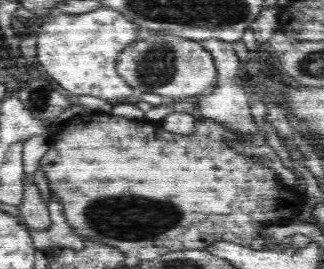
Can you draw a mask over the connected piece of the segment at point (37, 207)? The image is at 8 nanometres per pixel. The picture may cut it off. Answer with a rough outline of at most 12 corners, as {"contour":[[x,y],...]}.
{"contour":[[23,175],[20,213],[29,228],[51,227],[47,203],[33,179]]}

